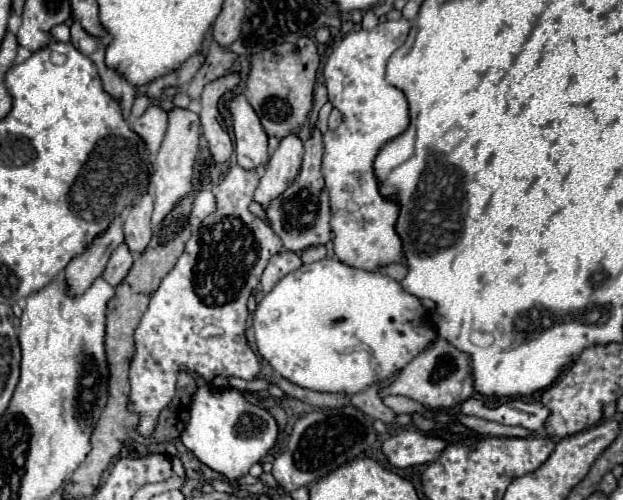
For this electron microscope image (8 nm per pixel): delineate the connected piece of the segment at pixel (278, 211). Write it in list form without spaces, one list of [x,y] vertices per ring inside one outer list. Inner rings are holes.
[[[311,128],[309,138],[305,140],[305,156],[299,170],[299,176],[293,180],[293,184],[281,192],[269,206],[265,206],[267,222],[271,230],[279,236],[285,250],[291,252],[303,252],[309,246],[327,244],[331,240],[331,208],[329,208],[329,194],[323,182],[321,174],[321,156],[323,156],[323,142],[319,128]]]

